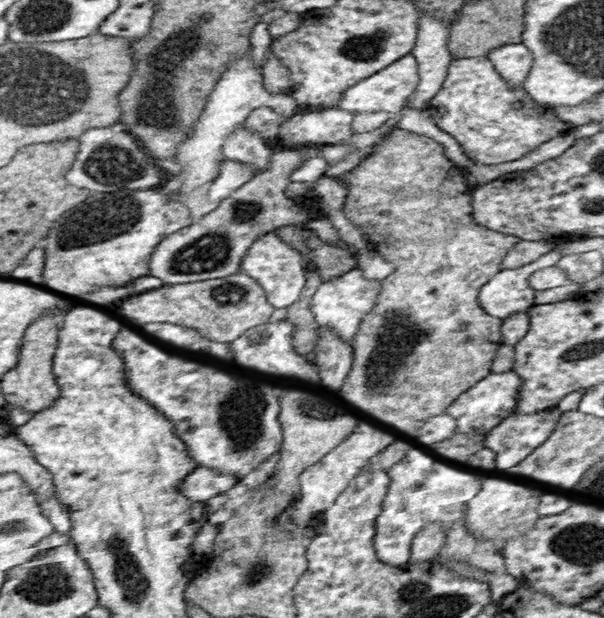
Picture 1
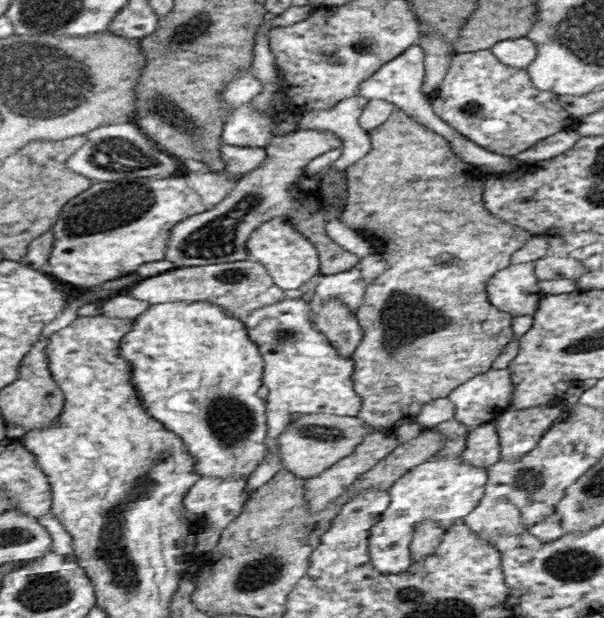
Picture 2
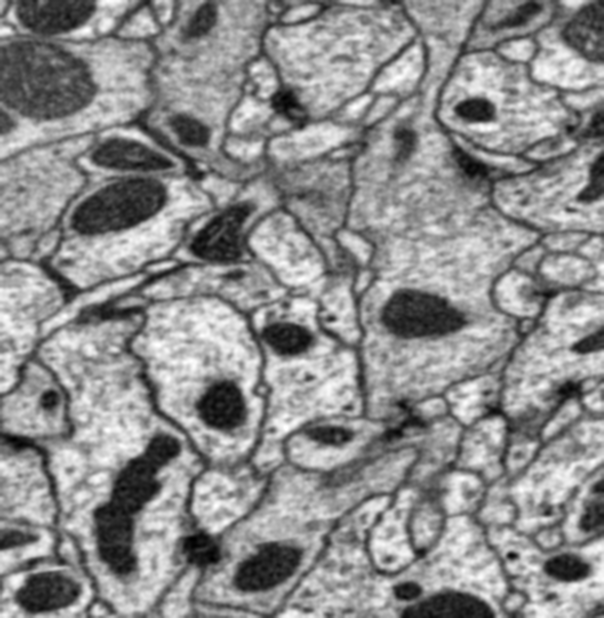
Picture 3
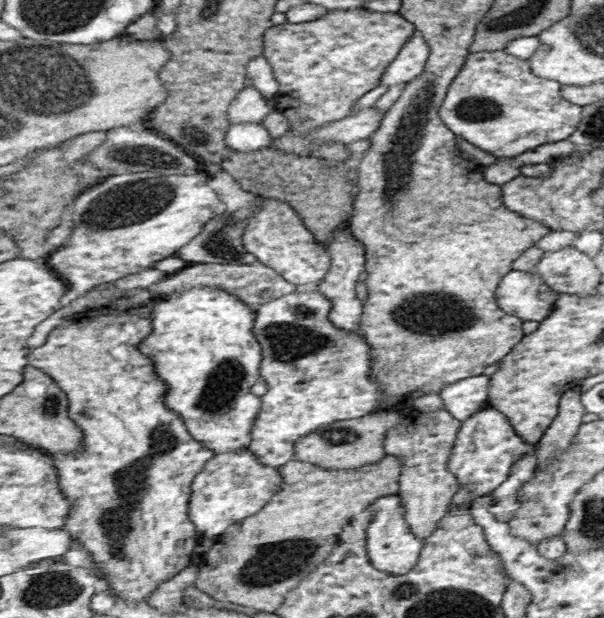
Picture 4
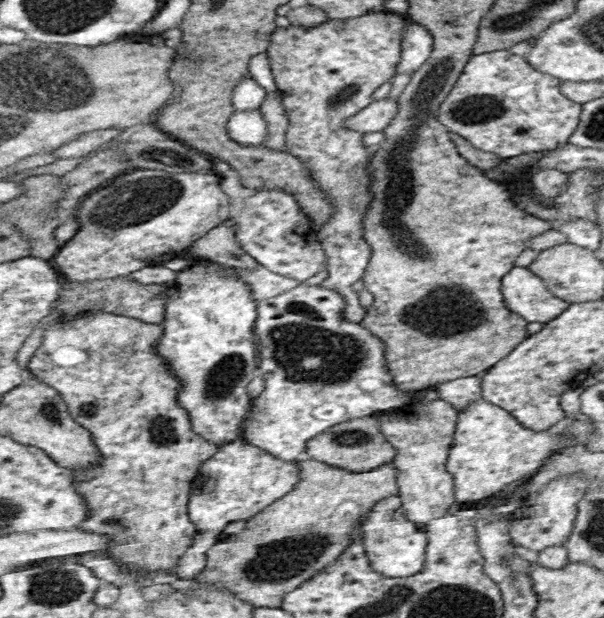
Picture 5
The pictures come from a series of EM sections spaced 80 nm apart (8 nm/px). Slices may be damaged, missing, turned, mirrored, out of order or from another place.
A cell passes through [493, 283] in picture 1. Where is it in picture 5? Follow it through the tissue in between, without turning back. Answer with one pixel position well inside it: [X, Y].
[524, 293]

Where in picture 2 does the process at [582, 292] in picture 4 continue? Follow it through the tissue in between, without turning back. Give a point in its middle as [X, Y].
[552, 266]

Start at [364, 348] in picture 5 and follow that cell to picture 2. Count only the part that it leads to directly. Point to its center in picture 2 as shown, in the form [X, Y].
[302, 371]

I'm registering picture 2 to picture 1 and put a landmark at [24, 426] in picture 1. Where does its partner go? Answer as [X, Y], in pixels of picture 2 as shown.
[21, 435]

